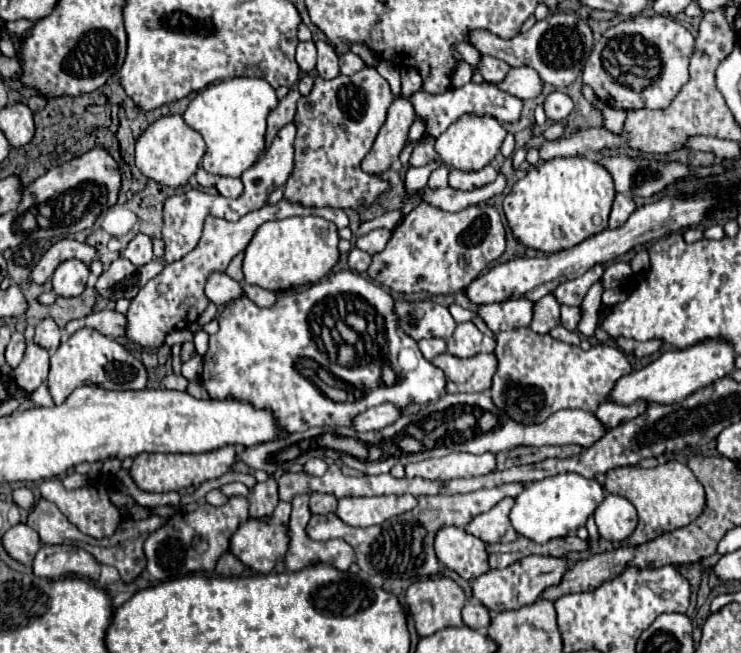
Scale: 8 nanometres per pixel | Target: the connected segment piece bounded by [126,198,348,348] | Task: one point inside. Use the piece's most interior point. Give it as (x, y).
(170, 301)

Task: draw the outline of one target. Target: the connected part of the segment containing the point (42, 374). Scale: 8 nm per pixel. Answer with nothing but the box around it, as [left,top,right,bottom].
[14,344,50,394]

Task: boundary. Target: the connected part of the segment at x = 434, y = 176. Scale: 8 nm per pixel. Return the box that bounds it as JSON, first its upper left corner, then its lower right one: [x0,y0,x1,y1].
[428,166,448,188]

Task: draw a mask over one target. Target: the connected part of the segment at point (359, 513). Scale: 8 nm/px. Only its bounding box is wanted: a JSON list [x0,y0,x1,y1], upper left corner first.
[336,494,418,526]

